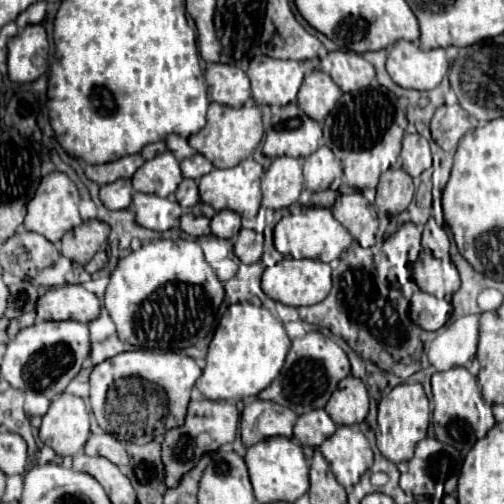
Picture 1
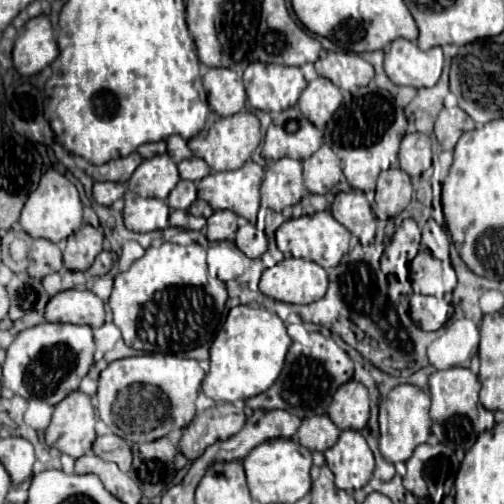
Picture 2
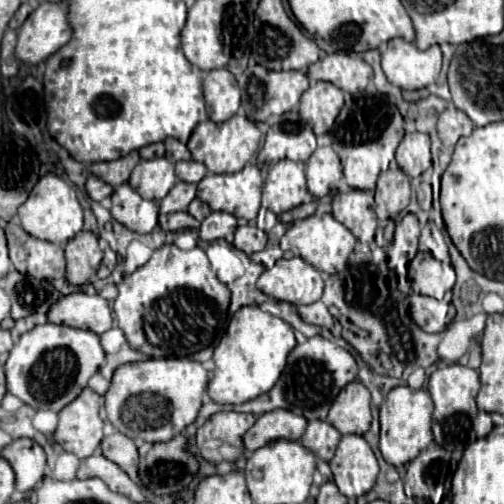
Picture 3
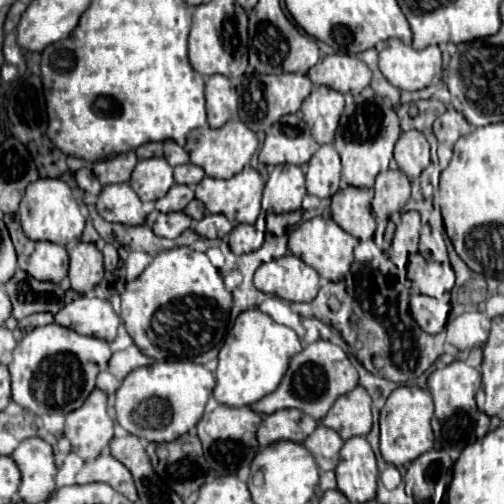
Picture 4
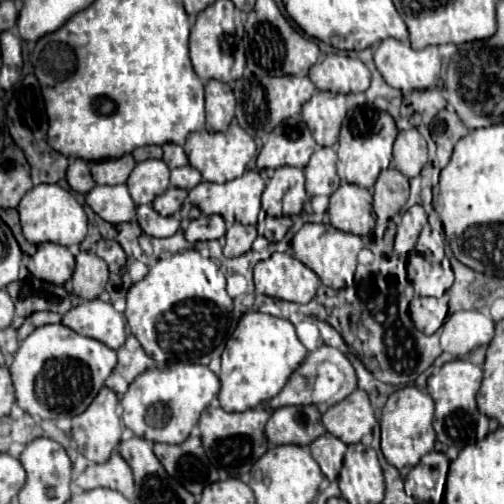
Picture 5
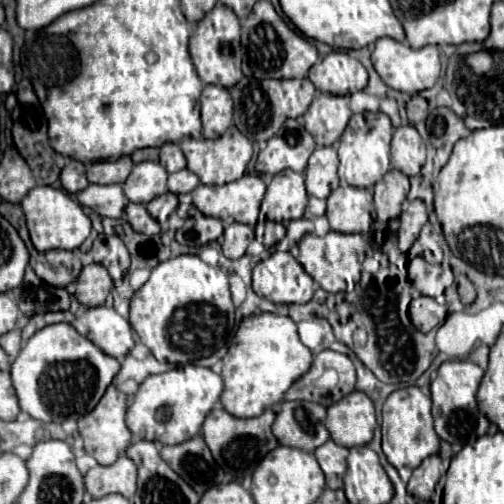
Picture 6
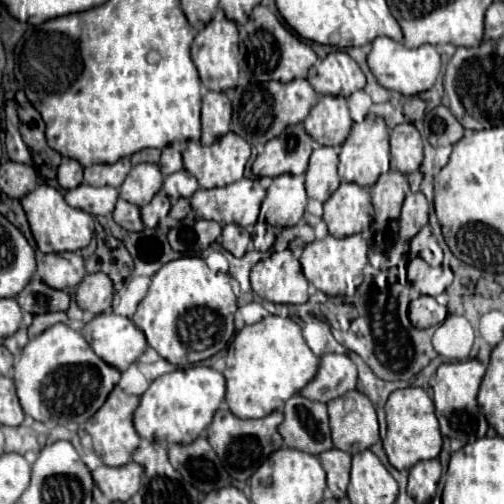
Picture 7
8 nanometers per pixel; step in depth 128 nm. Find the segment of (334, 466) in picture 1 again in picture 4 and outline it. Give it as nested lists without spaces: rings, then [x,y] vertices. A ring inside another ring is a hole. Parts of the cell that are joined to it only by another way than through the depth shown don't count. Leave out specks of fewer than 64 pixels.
[[[354,436],[344,442],[336,468],[336,480],[338,490],[350,502],[368,502],[376,496],[376,456],[366,438]]]

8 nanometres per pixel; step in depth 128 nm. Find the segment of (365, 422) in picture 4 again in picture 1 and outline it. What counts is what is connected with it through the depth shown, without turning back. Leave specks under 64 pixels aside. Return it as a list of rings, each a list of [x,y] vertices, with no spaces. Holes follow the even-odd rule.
[[[346,376],[328,400],[326,412],[338,426],[360,424],[368,414],[368,390],[364,382]]]

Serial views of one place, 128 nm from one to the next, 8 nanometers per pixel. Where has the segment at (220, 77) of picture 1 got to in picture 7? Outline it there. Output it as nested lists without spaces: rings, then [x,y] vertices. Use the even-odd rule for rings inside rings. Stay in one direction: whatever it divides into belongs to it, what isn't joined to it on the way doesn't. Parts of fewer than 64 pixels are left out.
[[[208,90],[202,98],[202,144],[212,144],[230,132],[232,106],[224,92]]]

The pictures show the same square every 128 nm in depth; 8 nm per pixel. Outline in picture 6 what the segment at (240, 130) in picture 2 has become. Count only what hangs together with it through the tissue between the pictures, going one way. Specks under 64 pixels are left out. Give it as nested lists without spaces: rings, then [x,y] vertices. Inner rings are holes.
[[[232,126],[228,128],[228,132],[224,132],[224,136],[216,138],[216,140],[182,138],[178,146],[186,156],[188,170],[194,172],[202,184],[228,184],[228,182],[242,178],[244,170],[252,158],[252,142],[244,134],[236,132],[236,128],[232,128]]]

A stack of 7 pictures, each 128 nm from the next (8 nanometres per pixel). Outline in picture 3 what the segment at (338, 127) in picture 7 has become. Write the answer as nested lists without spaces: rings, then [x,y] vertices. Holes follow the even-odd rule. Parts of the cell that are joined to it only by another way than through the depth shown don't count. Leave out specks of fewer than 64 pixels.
[[[314,82],[300,98],[300,116],[316,136],[322,136],[332,128],[342,106],[344,96],[340,88],[330,82]]]

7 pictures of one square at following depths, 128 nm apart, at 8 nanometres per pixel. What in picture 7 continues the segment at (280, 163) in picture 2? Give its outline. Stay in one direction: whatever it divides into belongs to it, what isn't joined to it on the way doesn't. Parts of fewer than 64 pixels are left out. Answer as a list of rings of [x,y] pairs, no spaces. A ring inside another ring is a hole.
[[[282,174],[276,176],[268,188],[266,222],[276,228],[298,224],[306,210],[305,175]]]

